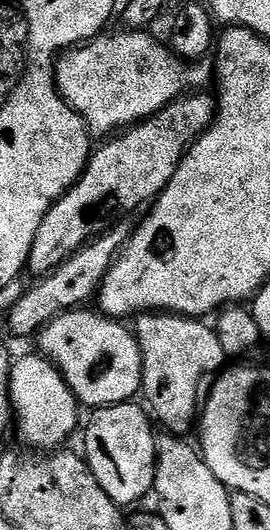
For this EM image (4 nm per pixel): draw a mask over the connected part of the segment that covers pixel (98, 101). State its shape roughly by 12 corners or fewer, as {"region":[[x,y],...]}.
{"region":[[138,28],[65,51],[62,97],[95,135],[212,78]]}

